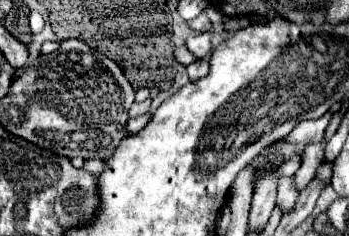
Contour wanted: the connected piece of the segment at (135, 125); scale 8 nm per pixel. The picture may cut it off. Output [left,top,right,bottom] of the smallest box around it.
[125,113,150,134]

